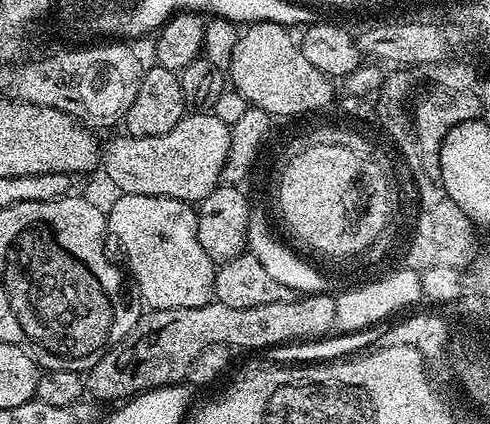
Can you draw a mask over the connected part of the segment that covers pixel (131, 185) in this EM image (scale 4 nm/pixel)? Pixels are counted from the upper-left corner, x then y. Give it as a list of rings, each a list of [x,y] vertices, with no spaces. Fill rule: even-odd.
[[[193,110],[167,134],[120,134],[103,148],[105,176],[127,196],[162,196],[199,202],[222,183],[222,172],[231,146],[230,125],[205,110]]]

